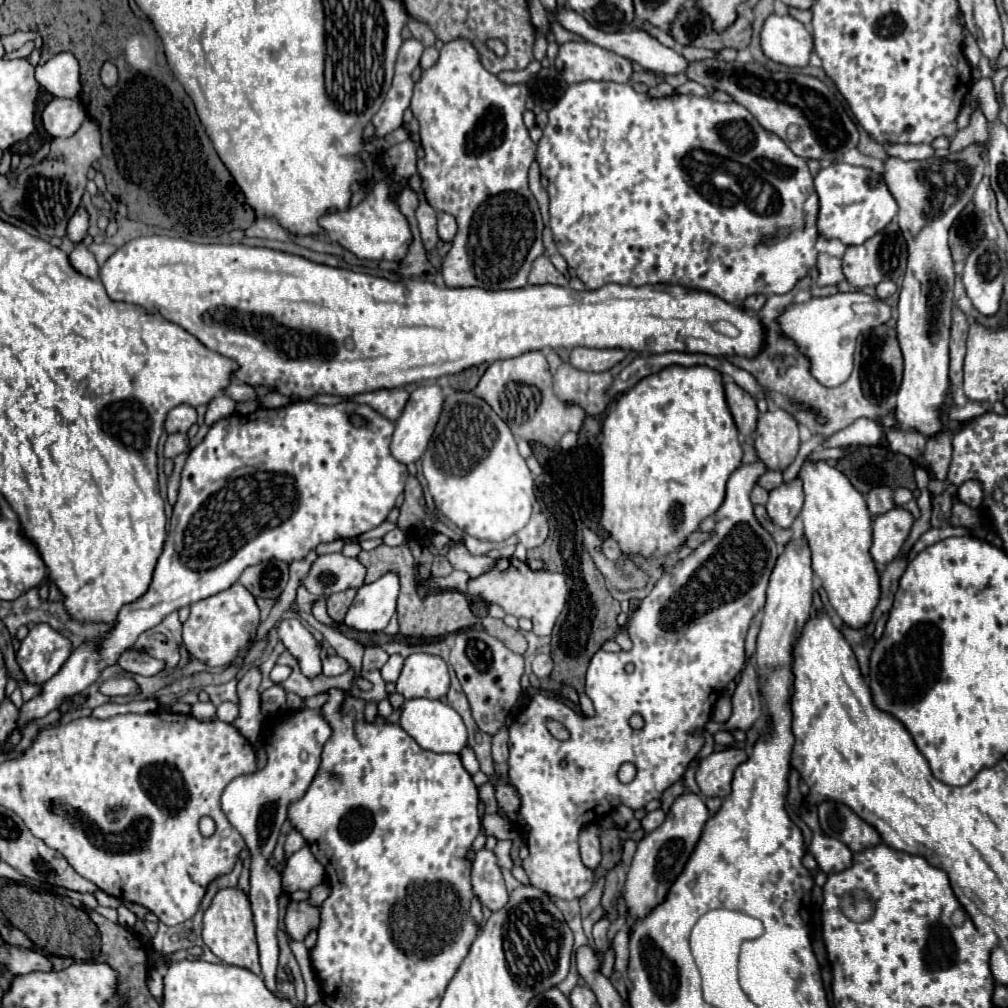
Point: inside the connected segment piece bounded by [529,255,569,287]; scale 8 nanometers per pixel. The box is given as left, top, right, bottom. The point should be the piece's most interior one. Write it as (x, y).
(542, 271)

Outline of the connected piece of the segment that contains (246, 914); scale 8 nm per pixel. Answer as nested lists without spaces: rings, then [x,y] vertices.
[[[223,889],[215,895],[215,899],[211,901],[211,907],[205,911],[205,917],[203,917],[203,941],[223,963],[243,967],[255,975],[261,975],[253,915],[249,911],[249,899],[243,891]]]

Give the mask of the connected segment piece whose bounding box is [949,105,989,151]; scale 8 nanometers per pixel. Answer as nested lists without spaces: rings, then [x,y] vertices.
[[[973,105],[973,107],[975,107],[975,113],[973,113],[973,117],[971,117],[969,127],[961,129],[961,131],[951,139],[949,151],[963,151],[963,149],[969,147],[969,145],[981,145],[981,147],[987,145],[987,135],[989,135],[987,119],[985,119],[985,115],[981,113],[979,105]]]

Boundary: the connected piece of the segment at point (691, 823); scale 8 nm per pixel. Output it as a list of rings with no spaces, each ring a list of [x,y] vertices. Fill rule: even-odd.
[[[685,793],[679,799],[675,799],[671,811],[667,813],[665,823],[639,841],[631,869],[627,873],[625,893],[623,893],[627,911],[629,911],[629,917],[633,923],[643,919],[645,915],[649,915],[657,905],[661,905],[665,901],[669,887],[675,883],[675,879],[681,875],[685,863],[689,861],[689,857],[695,849],[695,843],[699,841],[699,837],[703,833],[707,819],[709,819],[709,809],[701,801],[701,797],[693,795],[693,793]]]

